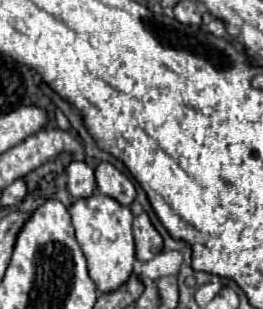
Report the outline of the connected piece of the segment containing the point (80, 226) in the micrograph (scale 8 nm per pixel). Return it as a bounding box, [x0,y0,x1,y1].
[70,192,136,292]

